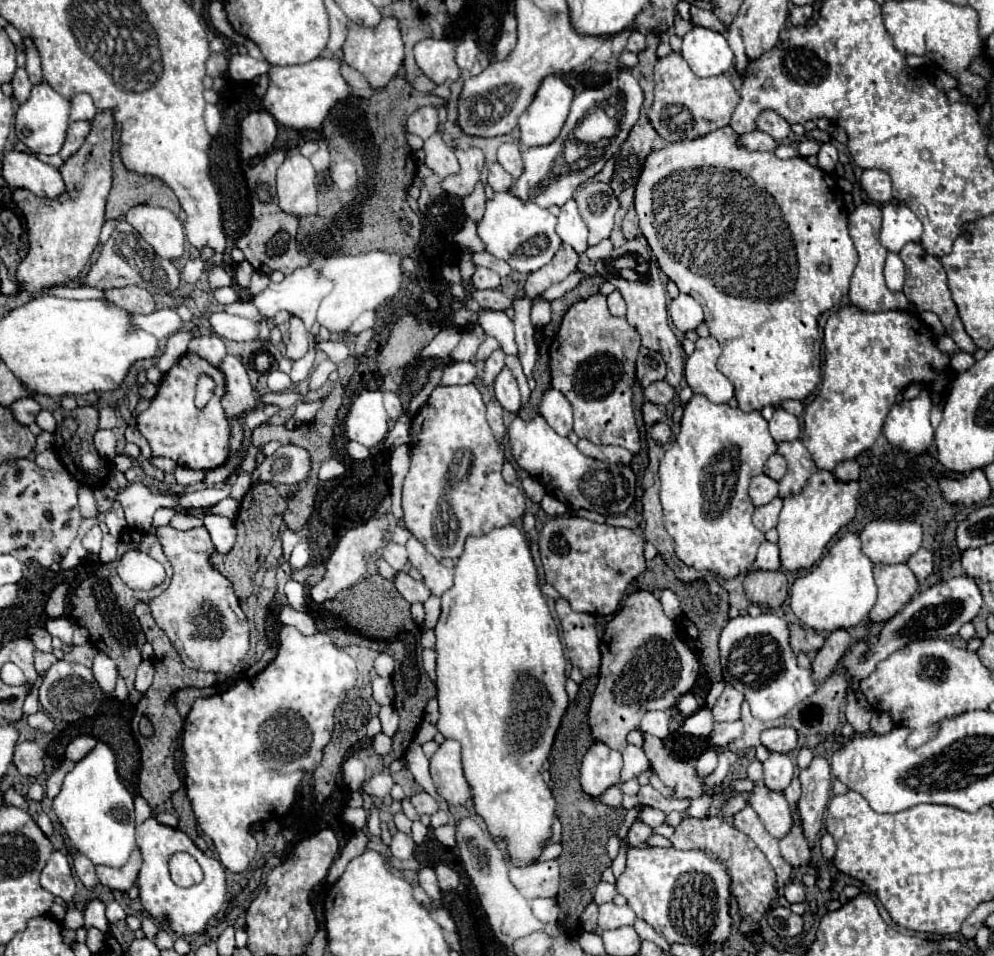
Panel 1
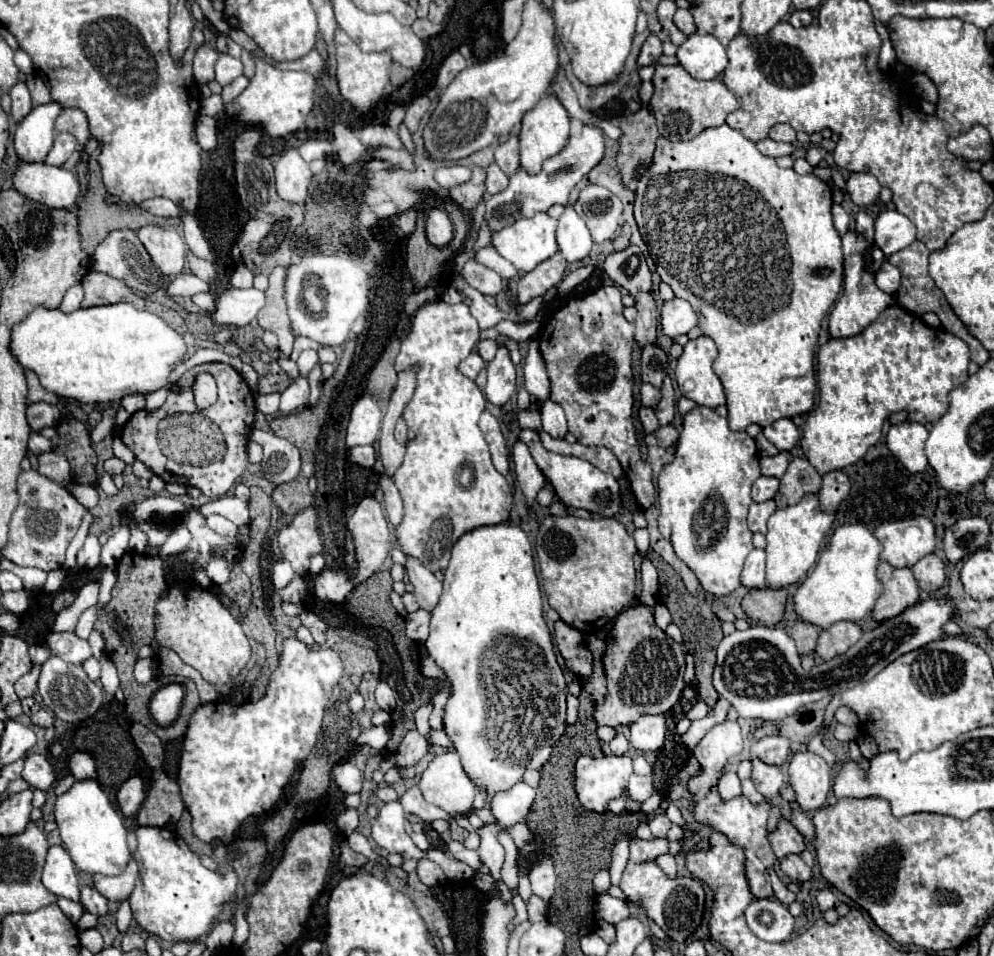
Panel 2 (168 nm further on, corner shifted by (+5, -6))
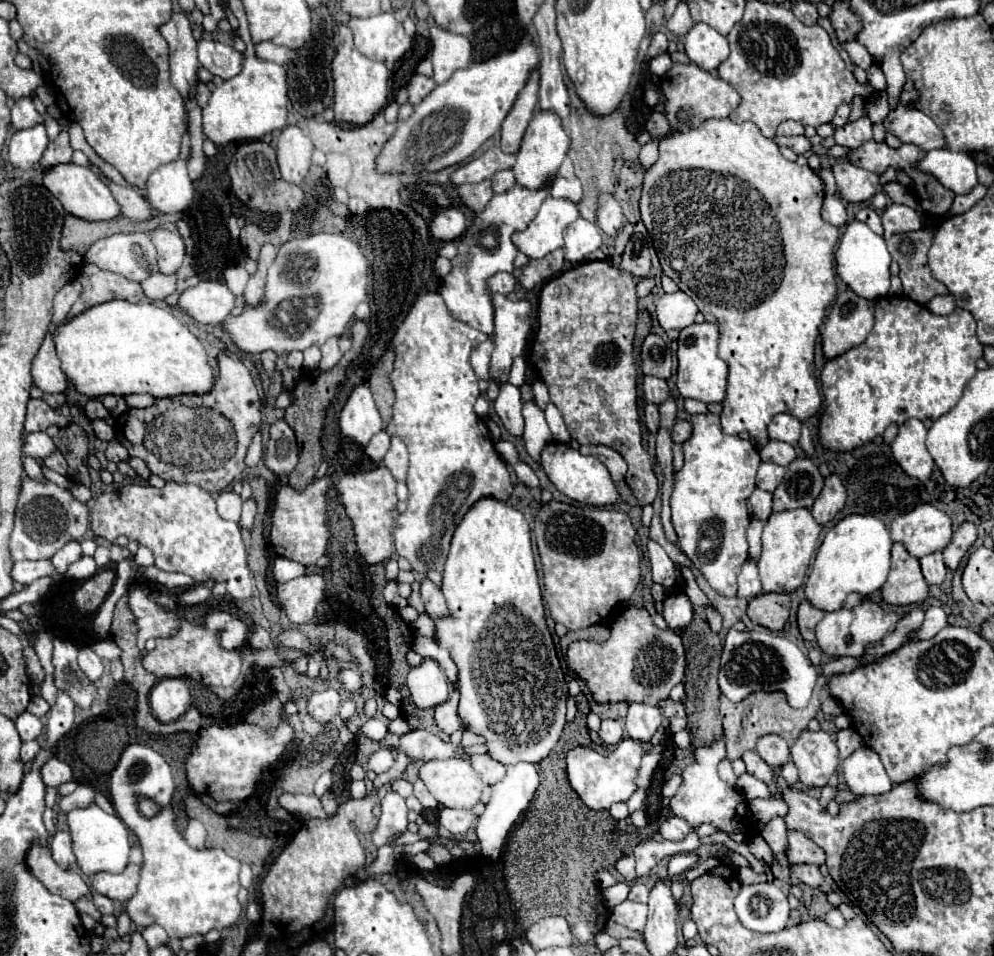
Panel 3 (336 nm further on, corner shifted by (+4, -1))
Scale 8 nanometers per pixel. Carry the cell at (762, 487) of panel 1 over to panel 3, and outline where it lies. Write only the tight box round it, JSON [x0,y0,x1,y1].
[756,463,786,491]

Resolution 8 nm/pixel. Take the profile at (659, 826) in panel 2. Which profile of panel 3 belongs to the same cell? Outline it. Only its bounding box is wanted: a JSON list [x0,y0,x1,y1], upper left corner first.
[660,815,692,841]

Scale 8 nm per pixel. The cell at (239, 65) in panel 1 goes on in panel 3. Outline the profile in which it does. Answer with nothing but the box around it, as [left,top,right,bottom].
[198,39,242,79]

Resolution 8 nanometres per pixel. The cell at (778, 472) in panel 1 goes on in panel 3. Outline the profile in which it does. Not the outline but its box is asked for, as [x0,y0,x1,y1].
[760,441,796,465]

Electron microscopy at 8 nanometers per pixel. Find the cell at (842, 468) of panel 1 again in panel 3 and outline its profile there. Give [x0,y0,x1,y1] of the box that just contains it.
[811,475,846,525]

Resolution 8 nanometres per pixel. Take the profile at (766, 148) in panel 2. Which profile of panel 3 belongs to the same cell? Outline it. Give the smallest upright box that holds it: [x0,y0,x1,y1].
[774,135,810,155]

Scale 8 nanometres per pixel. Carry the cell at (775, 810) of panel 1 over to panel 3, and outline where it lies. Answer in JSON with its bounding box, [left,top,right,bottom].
[786,831,826,865]

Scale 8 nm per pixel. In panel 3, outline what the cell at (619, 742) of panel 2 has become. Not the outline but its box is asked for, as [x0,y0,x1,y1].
[598,719,624,747]

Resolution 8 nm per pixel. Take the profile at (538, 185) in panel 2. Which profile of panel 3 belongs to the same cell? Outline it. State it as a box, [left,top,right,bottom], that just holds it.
[440,185,548,333]

